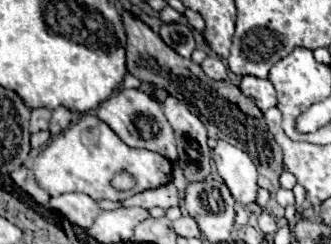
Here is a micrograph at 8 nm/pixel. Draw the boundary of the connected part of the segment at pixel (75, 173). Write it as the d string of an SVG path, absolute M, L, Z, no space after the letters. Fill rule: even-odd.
M85 113L79 123L75 123L69 131L51 139L51 143L37 155L35 165L35 181L41 189L45 189L51 197L79 191L87 193L93 199L111 199L121 201L129 195L141 193L145 189L161 187L171 181L171 161L161 157L159 153L147 149L133 149L125 145L97 115ZM127 171L135 177L135 187L131 191L117 191L111 185L113 175Z

